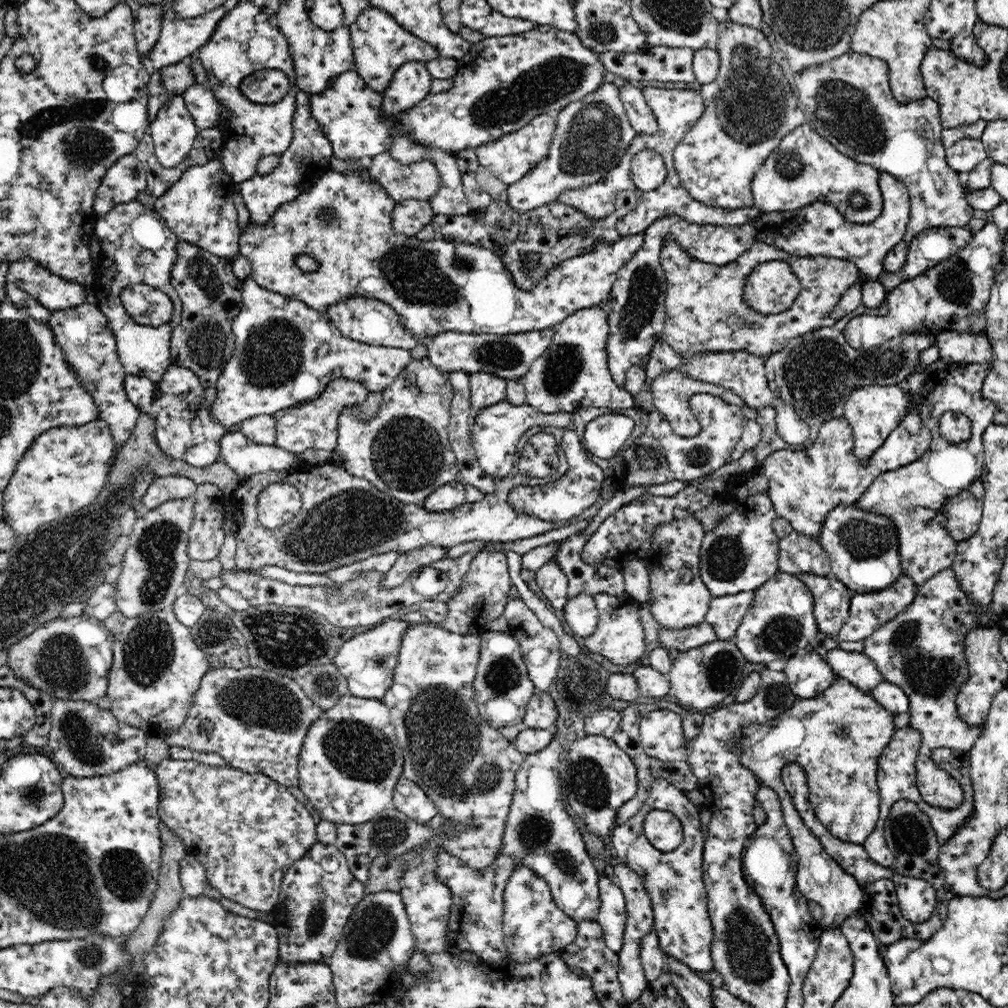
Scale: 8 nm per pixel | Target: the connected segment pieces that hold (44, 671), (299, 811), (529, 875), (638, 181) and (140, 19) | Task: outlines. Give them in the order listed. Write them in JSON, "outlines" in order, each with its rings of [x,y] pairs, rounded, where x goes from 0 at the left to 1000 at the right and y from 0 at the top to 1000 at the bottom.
{"outlines":[[[[85,608],[58,612],[36,622],[30,631],[22,633],[8,645],[7,661],[12,668],[32,683],[46,687],[52,694],[94,696],[105,688],[107,667],[113,657],[112,639],[105,616]]],[[[167,751],[165,754],[158,756],[154,761],[154,764],[158,782],[158,795],[156,801],[160,815],[181,832],[182,839],[185,840],[187,847],[194,849],[201,857],[201,860],[205,865],[206,876],[216,883],[220,890],[236,895],[236,897],[248,901],[248,903],[254,903],[258,906],[271,905],[277,895],[278,879],[282,866],[288,861],[288,858],[291,858],[299,849],[302,849],[304,844],[307,844],[307,841],[314,834],[313,821],[315,813],[309,809],[310,805],[307,805],[306,802],[304,803],[302,797],[297,796],[286,785],[284,780],[275,778],[266,770],[245,768],[228,759],[214,761],[198,757],[196,754],[179,754]]],[[[516,857],[508,863],[502,875],[499,896],[500,935],[504,951],[511,952],[513,956],[554,944],[569,935],[573,916],[553,900],[544,876],[527,861]]],[[[639,147],[626,160],[626,178],[634,188],[645,189],[654,187],[663,175],[661,161],[652,151]]],[[[154,3],[137,8],[134,16],[133,34],[139,56],[145,56],[156,43],[161,28],[161,10]]]]}

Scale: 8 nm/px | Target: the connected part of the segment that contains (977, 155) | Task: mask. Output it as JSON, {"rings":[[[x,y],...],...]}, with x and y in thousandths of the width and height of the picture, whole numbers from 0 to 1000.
{"rings":[[[954,137],[938,149],[938,161],[944,170],[960,172],[980,157],[973,138]]]}

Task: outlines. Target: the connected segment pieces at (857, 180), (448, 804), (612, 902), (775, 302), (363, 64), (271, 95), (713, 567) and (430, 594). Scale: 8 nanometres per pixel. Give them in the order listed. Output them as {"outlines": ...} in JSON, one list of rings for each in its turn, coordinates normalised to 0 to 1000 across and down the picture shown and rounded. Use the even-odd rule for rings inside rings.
{"outlines":[[[[799,120],[778,135],[773,146],[764,151],[759,163],[750,171],[746,179],[748,206],[767,211],[818,200],[829,205],[839,218],[847,222],[862,222],[871,216],[877,202],[871,178],[873,171],[831,151]],[[847,192],[855,193],[853,200],[859,200],[859,205],[849,207],[844,204]]],[[[421,616],[407,620],[399,631],[399,641],[397,641],[397,649],[395,649],[395,659],[391,667],[390,679],[381,688],[378,694],[387,704],[388,715],[392,720],[392,729],[394,730],[394,737],[400,746],[400,768],[399,772],[409,774],[415,778],[416,782],[431,795],[431,799],[435,802],[437,810],[443,812],[443,815],[451,817],[454,822],[454,817],[462,817],[467,819],[466,822],[461,822],[458,825],[453,825],[452,829],[446,829],[442,826],[439,835],[439,843],[443,846],[454,850],[456,854],[460,854],[464,860],[468,862],[478,863],[485,860],[485,857],[490,855],[490,850],[496,845],[498,830],[500,827],[501,817],[505,809],[505,804],[509,795],[509,788],[511,785],[511,771],[520,754],[521,747],[516,746],[508,736],[504,735],[499,729],[494,727],[494,723],[488,722],[482,714],[475,708],[473,695],[471,694],[471,685],[469,684],[469,677],[473,669],[473,660],[475,657],[475,649],[477,648],[477,631],[471,631],[470,628],[450,628],[446,627],[437,621],[433,622]]],[[[601,868],[593,872],[596,901],[592,910],[597,920],[601,938],[609,944],[614,944],[618,938],[618,927],[622,916],[620,889],[610,873]]],[[[766,258],[750,264],[740,276],[738,299],[756,312],[778,310],[792,295],[795,282],[779,260]]],[[[367,6],[360,10],[346,26],[346,33],[351,53],[351,69],[375,93],[384,86],[388,75],[403,61],[423,63],[436,57],[433,48],[405,32],[387,13],[375,7]]],[[[276,68],[253,70],[238,82],[239,92],[256,103],[272,103],[284,96],[288,87],[288,78]]],[[[752,489],[740,494],[738,499],[729,502],[728,507],[718,512],[707,526],[698,529],[693,546],[693,566],[696,577],[701,581],[707,593],[724,591],[733,587],[749,586],[762,577],[772,565],[772,538],[767,525],[771,513],[766,497],[760,489]]],[[[465,548],[451,555],[442,552],[440,555],[411,565],[393,583],[378,583],[381,568],[377,566],[359,566],[352,569],[346,576],[341,576],[337,580],[332,578],[330,582],[288,580],[278,575],[258,571],[250,566],[240,566],[240,564],[235,566],[220,564],[217,571],[224,582],[235,585],[246,595],[248,602],[275,599],[276,601],[284,601],[280,607],[280,609],[284,609],[283,605],[287,601],[286,609],[298,610],[298,606],[305,607],[323,613],[325,617],[337,623],[353,623],[353,621],[373,620],[387,614],[389,610],[396,610],[404,606],[413,594],[435,595],[444,598],[444,595],[458,582],[458,573],[464,567],[467,555]]]]}

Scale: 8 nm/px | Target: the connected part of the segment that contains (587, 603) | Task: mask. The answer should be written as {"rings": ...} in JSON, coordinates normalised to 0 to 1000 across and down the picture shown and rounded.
{"rings":[[[574,587],[571,591],[563,593],[559,605],[560,617],[563,619],[569,632],[583,632],[591,625],[593,604],[585,588]]]}

